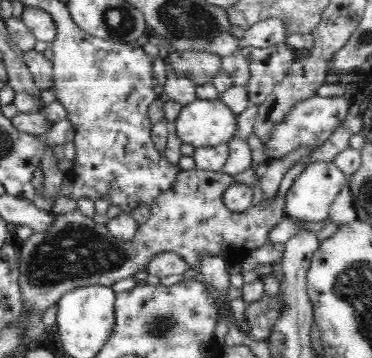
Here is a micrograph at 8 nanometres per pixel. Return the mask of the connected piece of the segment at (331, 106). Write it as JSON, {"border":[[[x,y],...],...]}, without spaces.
{"border":[[[320,95],[299,103],[296,110],[288,116],[288,121],[274,128],[272,139],[268,144],[272,151],[265,148],[267,160],[263,166],[281,158],[281,156],[285,156],[289,150],[297,148],[299,144],[323,144],[335,132],[335,129],[345,122],[345,118],[347,118],[347,114],[351,110],[349,104],[345,97],[321,97]]]}

